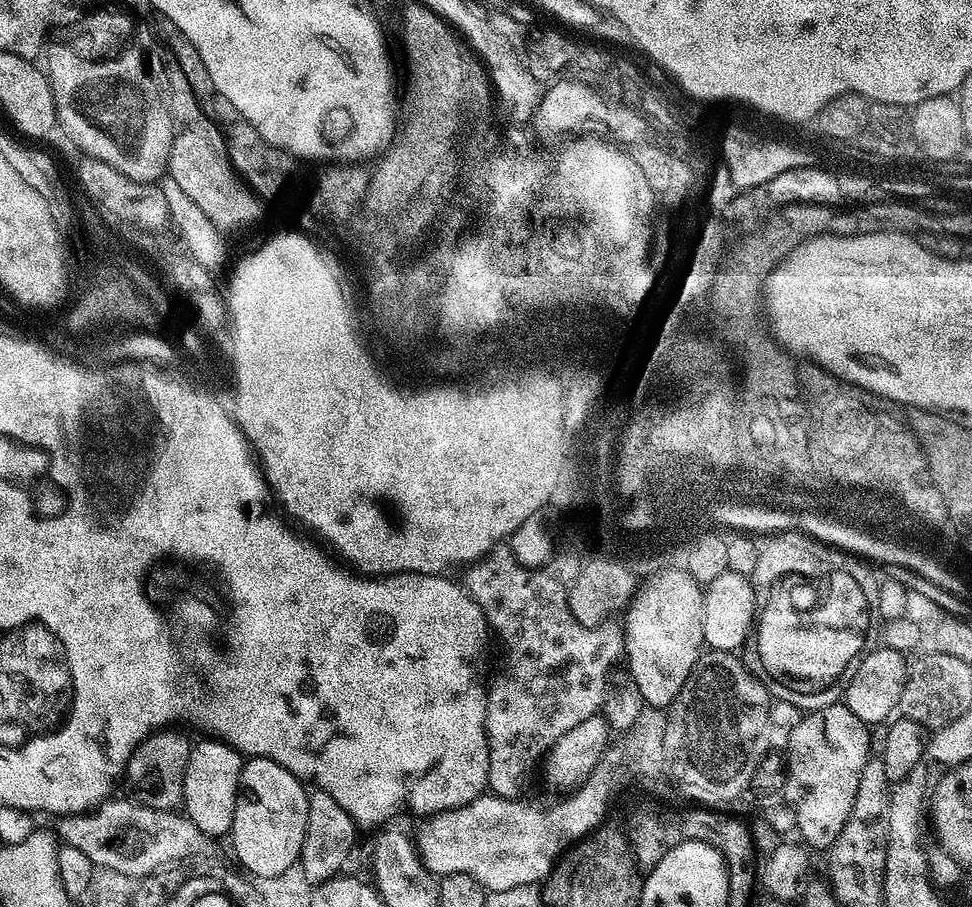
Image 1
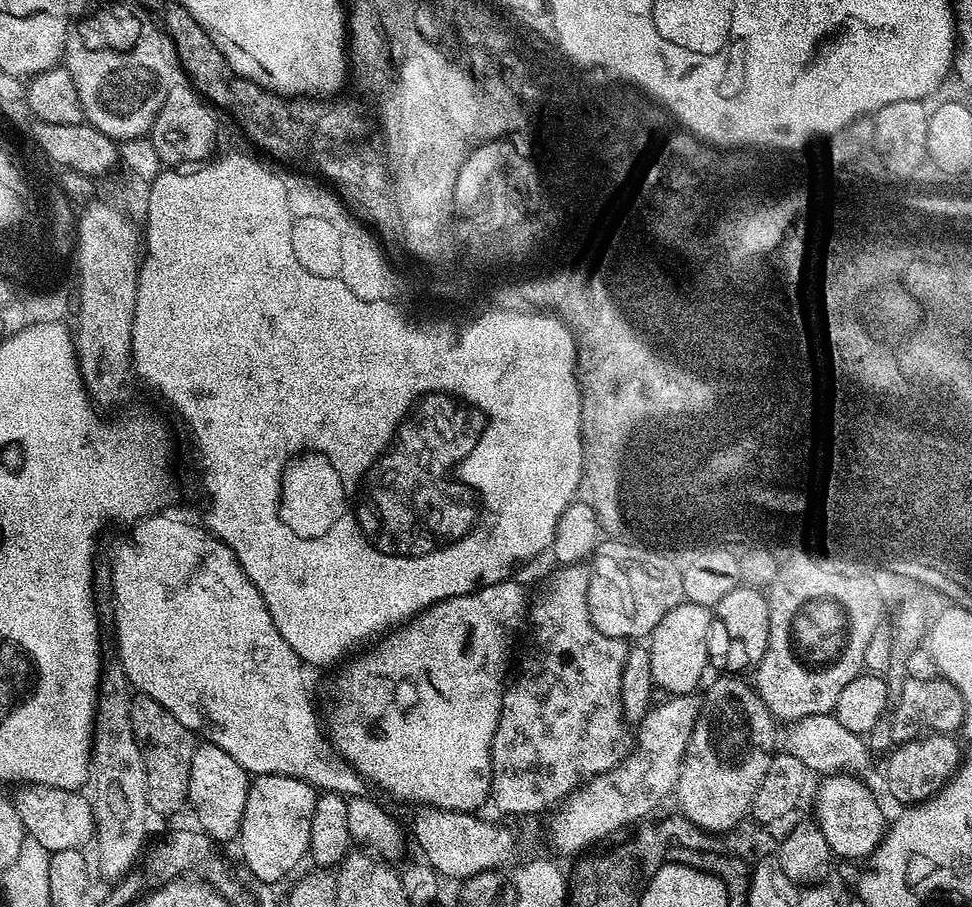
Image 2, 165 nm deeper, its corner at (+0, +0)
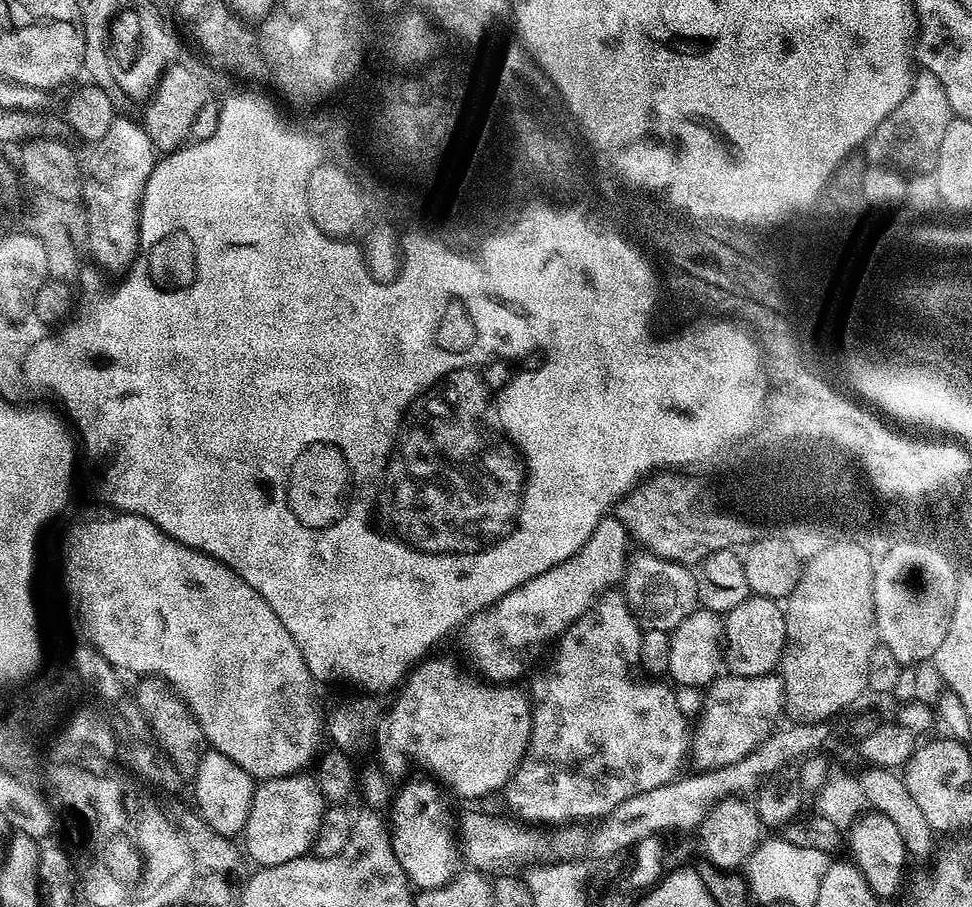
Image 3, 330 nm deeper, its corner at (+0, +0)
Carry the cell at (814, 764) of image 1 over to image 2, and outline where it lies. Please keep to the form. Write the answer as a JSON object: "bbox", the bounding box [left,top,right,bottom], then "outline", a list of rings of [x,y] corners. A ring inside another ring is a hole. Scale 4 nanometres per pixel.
{"bbox":[814,775,886,858],"outline":[[[825,775],[816,792],[814,819],[825,835],[831,851],[840,858],[867,858],[875,852],[886,835],[886,819],[876,796],[859,775]]]}

